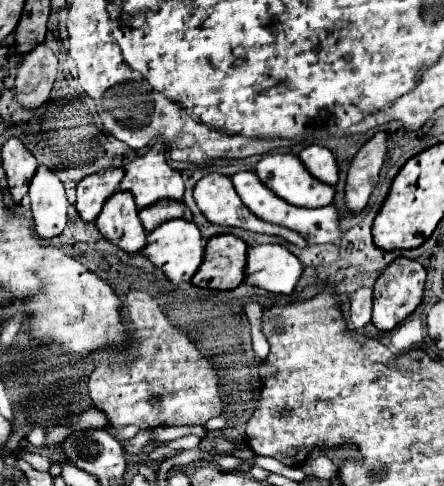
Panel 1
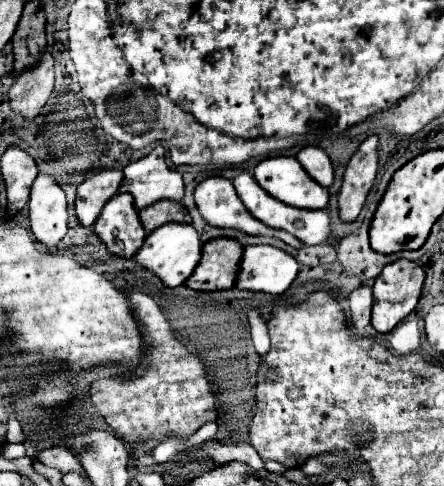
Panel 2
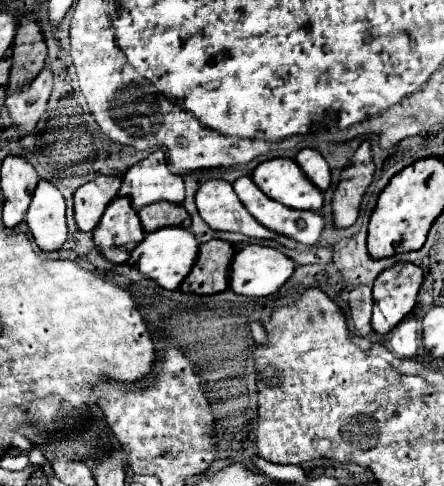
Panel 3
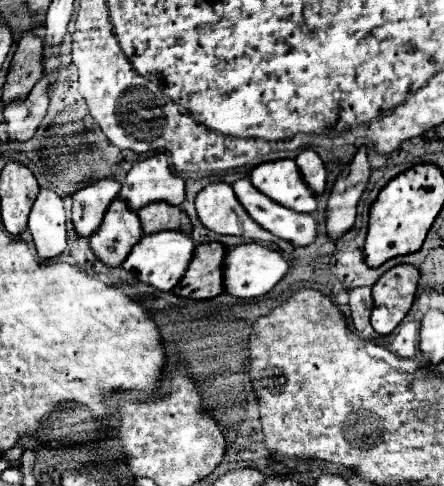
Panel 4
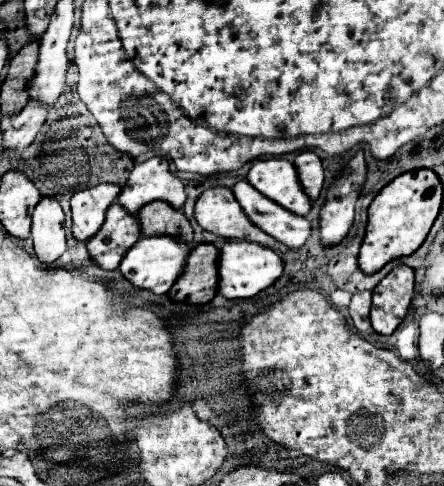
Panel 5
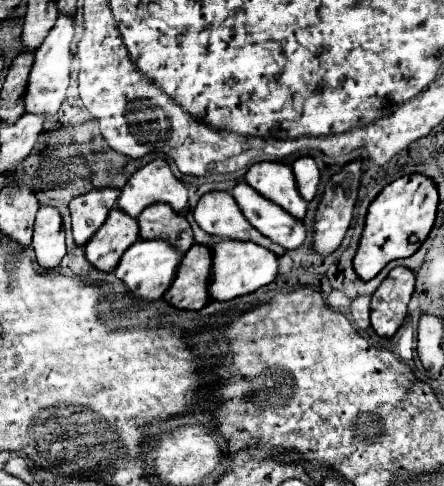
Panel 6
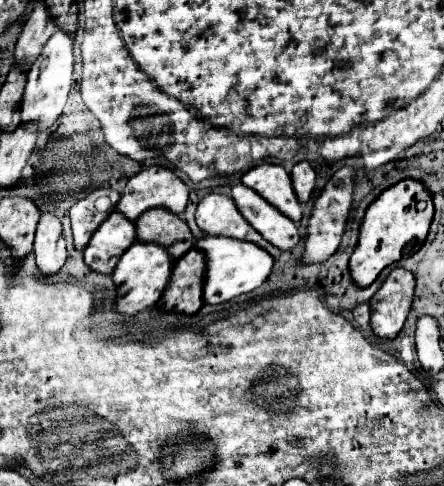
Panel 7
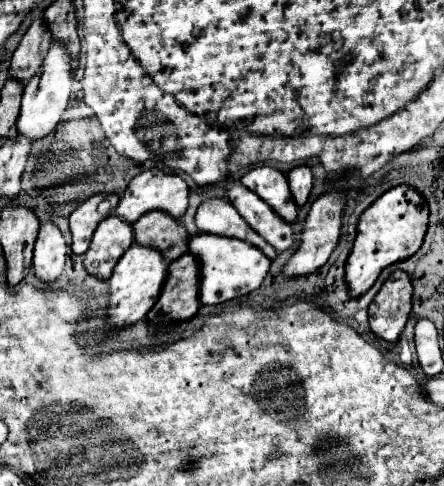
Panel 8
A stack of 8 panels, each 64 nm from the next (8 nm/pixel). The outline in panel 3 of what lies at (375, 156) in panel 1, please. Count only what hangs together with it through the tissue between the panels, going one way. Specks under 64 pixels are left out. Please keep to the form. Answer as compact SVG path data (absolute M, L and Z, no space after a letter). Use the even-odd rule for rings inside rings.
M364 140L356 154L352 156L350 166L342 170L342 180L338 182L332 208L334 208L334 224L338 228L348 228L356 222L362 196L370 186L374 176L374 160L370 140Z

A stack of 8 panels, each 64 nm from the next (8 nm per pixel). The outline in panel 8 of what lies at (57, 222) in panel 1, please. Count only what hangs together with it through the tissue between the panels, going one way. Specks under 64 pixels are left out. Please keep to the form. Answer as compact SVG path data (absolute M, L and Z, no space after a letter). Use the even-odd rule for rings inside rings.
M46 220L42 222L36 238L32 260L34 274L44 282L52 282L62 274L64 262L66 262L66 242L62 238L62 232L54 222Z

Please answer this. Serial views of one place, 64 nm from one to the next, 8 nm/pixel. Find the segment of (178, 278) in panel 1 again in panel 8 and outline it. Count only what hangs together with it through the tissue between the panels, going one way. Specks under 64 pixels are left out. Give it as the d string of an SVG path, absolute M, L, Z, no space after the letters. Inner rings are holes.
M134 242L118 260L110 276L110 304L106 310L108 324L126 326L144 318L146 312L156 304L166 276L168 276L168 262L164 260L164 256L156 252L156 248L144 248Z

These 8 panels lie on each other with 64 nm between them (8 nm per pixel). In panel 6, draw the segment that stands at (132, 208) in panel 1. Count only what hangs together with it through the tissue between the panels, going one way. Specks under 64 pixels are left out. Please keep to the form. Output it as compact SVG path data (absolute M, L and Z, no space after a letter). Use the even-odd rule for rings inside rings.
M112 208L108 212L108 220L104 222L104 228L92 236L92 240L84 246L88 262L104 272L112 272L122 254L140 238L138 222L122 212L120 208Z

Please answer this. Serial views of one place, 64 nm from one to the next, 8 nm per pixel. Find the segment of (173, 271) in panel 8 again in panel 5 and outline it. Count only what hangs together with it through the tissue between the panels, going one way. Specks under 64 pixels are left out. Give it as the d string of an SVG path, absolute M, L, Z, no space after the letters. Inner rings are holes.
M196 244L180 280L176 280L168 296L176 302L188 304L210 302L218 292L218 258L220 252L214 244Z

